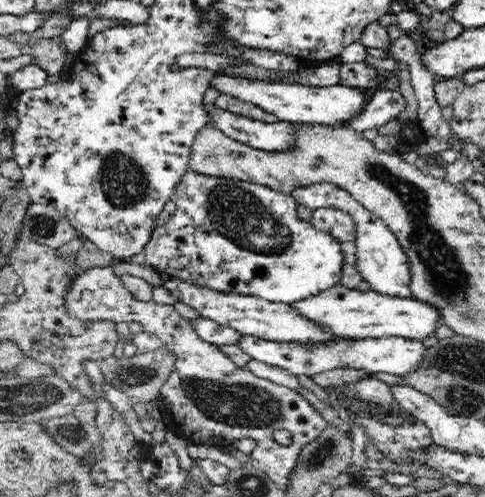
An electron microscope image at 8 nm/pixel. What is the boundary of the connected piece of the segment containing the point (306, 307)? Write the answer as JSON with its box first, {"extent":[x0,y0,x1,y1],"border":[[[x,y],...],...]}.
{"extent":[294,284,444,340],"border":[[[337,284],[320,295],[295,302],[294,308],[312,320],[326,323],[328,328],[340,335],[354,336],[356,340],[404,338],[423,340],[436,335],[443,321],[444,312],[434,304],[415,298],[397,298],[376,294],[374,291],[361,292]]]}

